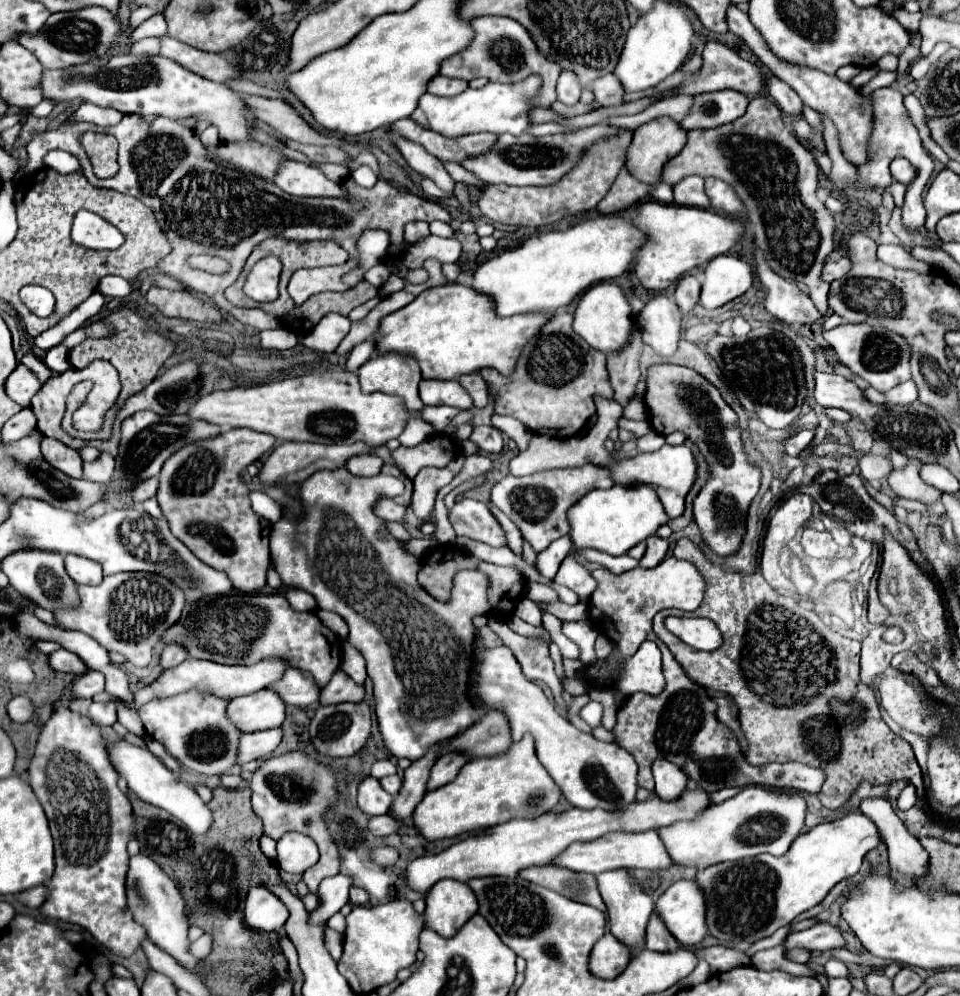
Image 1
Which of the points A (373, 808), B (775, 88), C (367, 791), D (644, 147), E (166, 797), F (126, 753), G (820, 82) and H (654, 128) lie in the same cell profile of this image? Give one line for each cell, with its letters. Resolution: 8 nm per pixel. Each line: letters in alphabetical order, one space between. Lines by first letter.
A C
B
D H
E F
G

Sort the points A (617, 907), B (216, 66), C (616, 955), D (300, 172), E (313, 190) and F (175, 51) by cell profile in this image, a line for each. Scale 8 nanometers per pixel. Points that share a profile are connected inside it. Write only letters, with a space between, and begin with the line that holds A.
A
B F
C
D E

